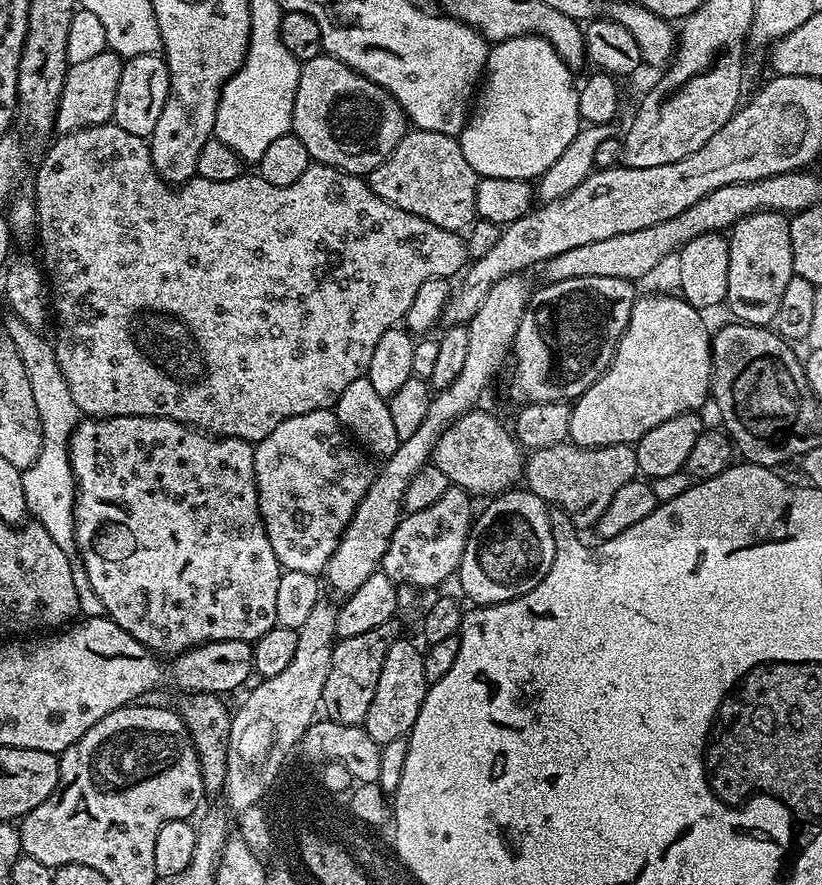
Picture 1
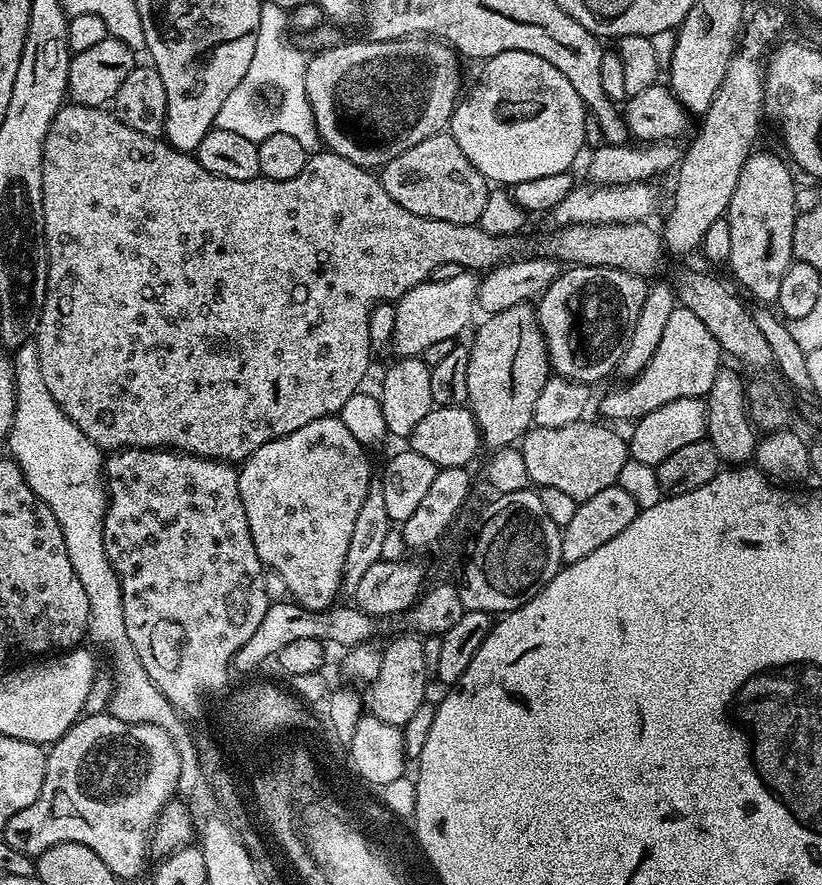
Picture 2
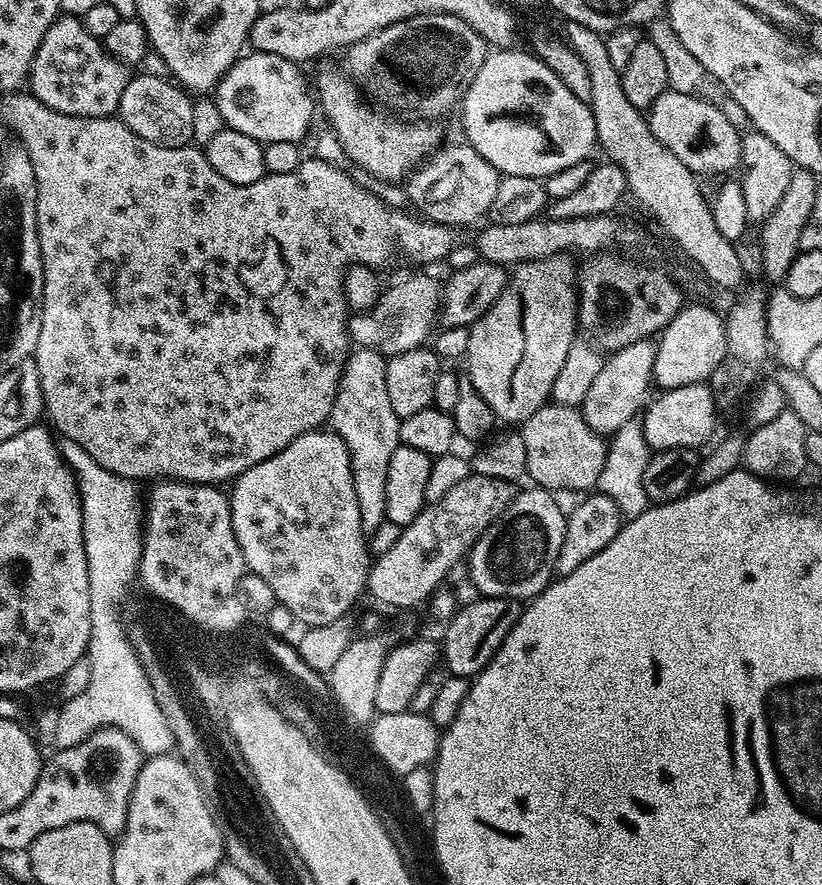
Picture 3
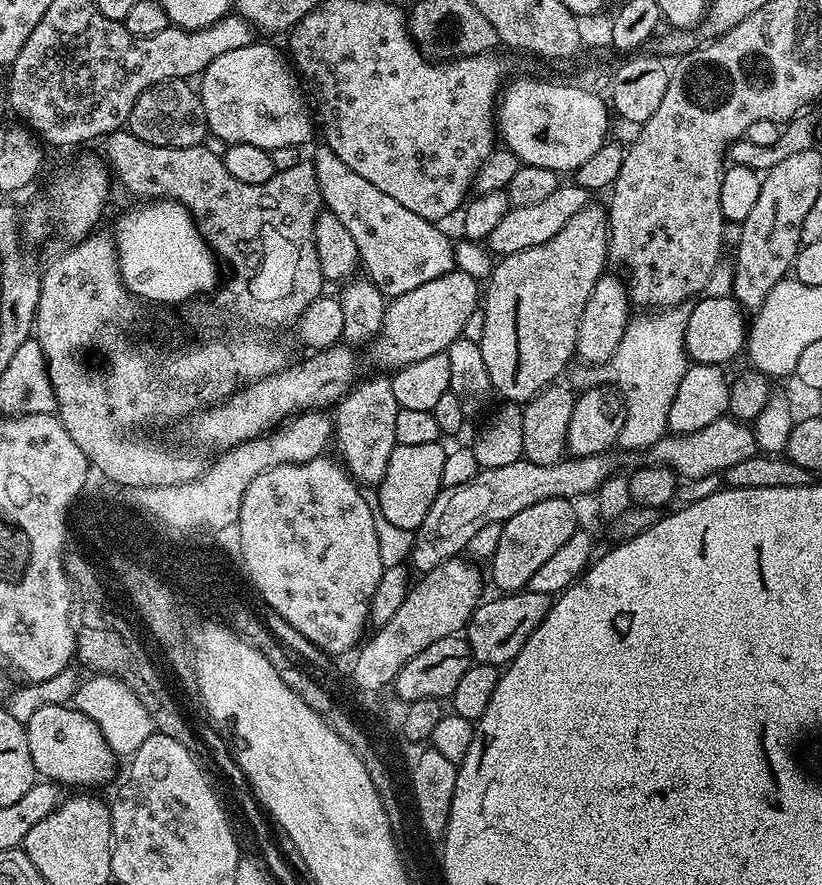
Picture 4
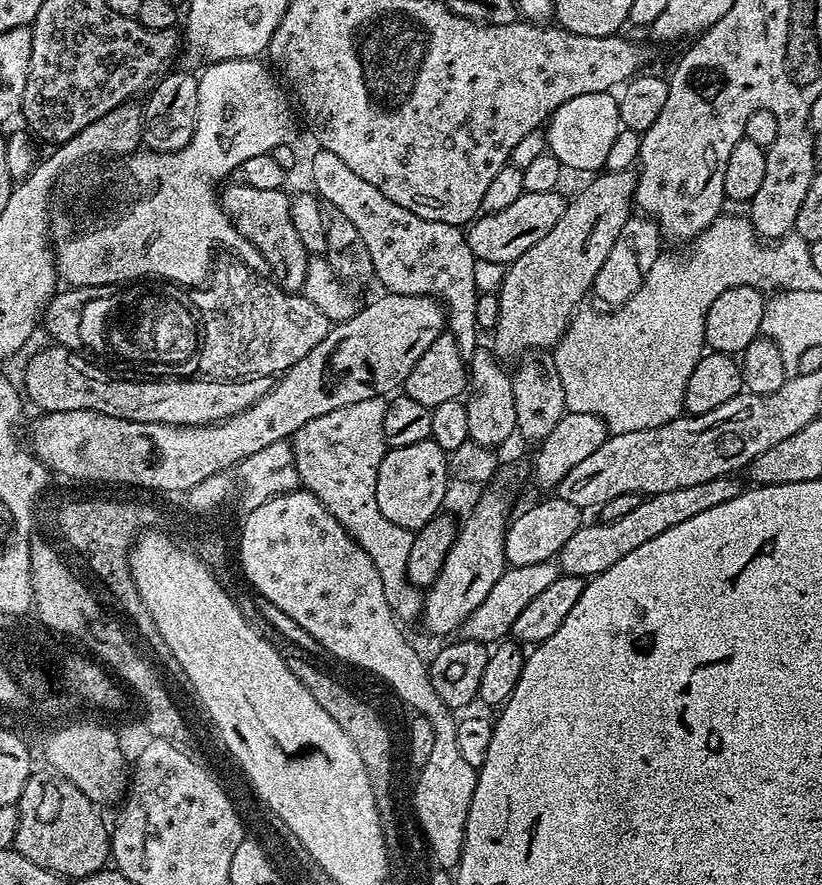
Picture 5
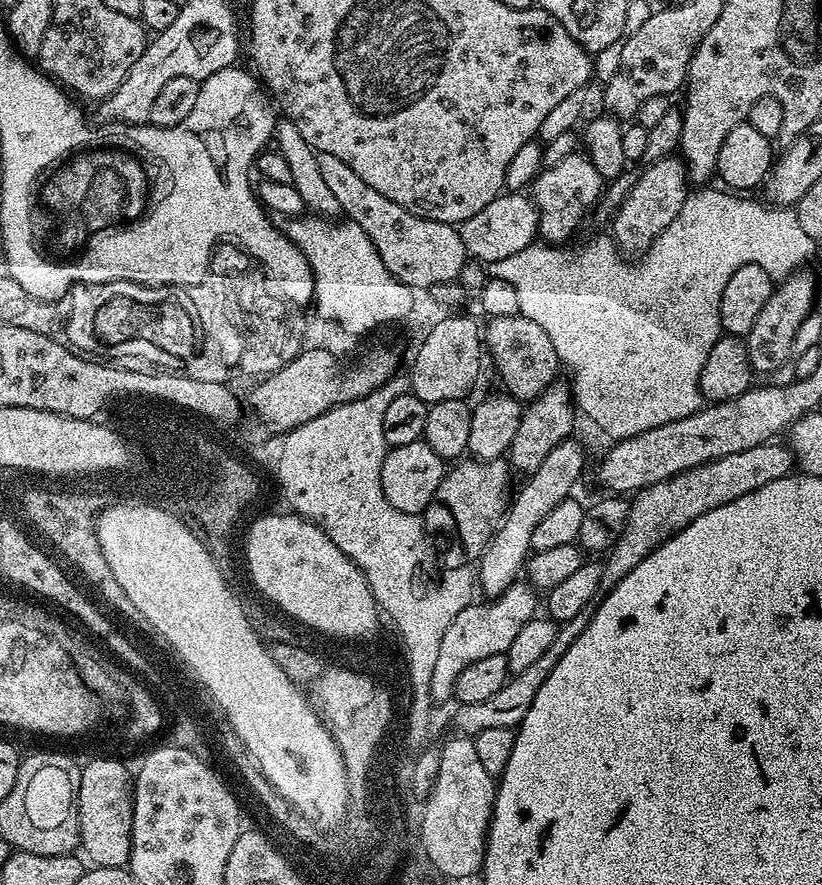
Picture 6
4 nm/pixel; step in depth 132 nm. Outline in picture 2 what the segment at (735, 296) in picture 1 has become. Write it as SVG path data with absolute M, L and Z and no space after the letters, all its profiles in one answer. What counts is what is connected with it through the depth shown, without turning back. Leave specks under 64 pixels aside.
M753 151L742 166L738 186L734 186L734 198L730 198L726 213L730 226L730 258L726 268L732 271L731 279L745 293L748 291L754 299L760 300L756 302L768 306L778 298L782 274L786 274L794 262L792 243L798 207L793 169L787 163L784 165L774 153L760 151Z

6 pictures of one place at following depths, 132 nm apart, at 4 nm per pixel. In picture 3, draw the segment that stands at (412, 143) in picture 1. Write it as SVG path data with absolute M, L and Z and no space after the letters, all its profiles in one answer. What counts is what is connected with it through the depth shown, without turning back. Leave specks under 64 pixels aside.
M445 143L437 148L406 180L409 205L415 208L416 204L415 211L435 224L461 226L472 224L475 220L483 221L498 191L500 171L490 166L490 162L486 162L486 158L482 158L482 154L478 154L471 144L459 143Z

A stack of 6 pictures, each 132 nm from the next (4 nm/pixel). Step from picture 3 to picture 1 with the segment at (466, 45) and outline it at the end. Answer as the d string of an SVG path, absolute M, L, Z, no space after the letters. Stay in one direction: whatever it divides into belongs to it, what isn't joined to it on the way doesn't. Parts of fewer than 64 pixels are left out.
M321 54L301 63L290 132L300 139L302 146L306 146L309 161L325 164L355 176L367 177L369 172L386 162L394 146L402 142L404 133L409 131L409 128L400 104L385 88L370 82L370 78L358 74L338 58Z

